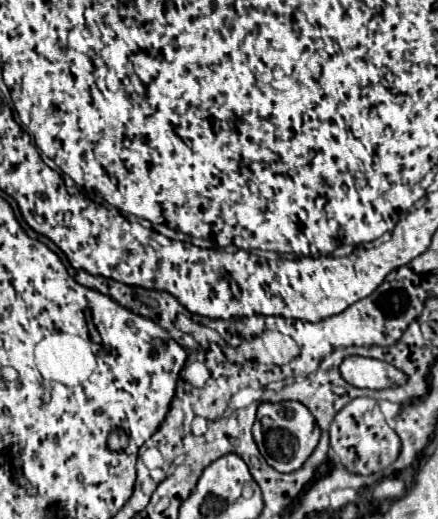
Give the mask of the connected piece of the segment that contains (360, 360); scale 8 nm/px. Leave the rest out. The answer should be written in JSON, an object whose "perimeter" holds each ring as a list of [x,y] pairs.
{"perimeter":[[[347,356],[341,366],[341,376],[347,384],[355,388],[369,388],[369,390],[383,390],[391,386],[399,386],[405,382],[405,374],[395,366],[363,356]]]}

